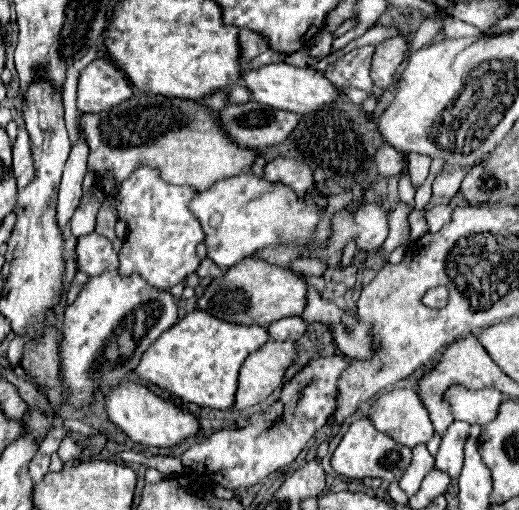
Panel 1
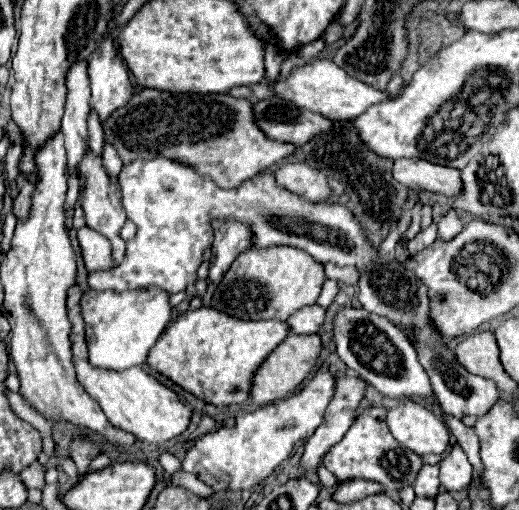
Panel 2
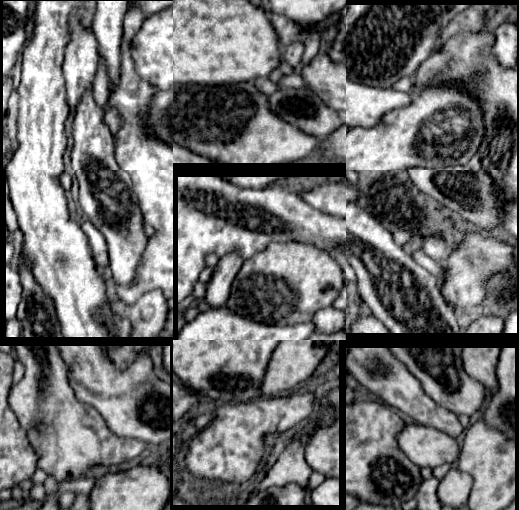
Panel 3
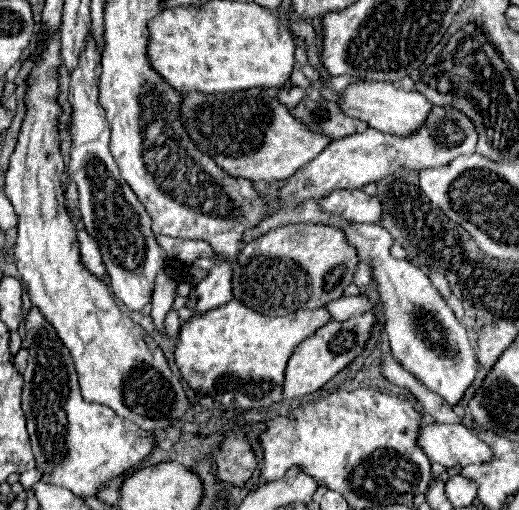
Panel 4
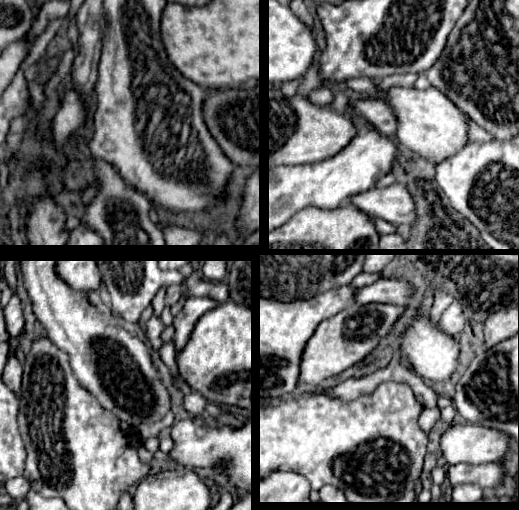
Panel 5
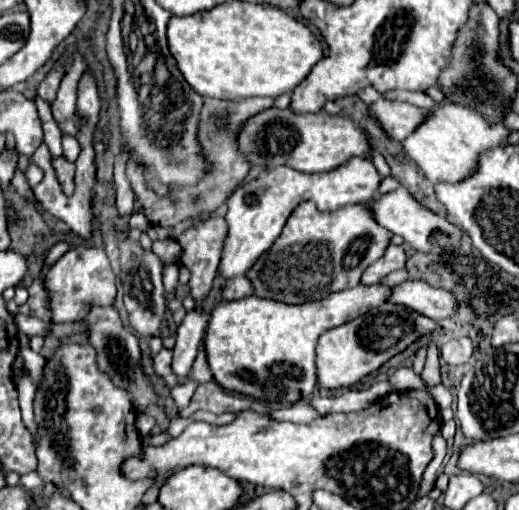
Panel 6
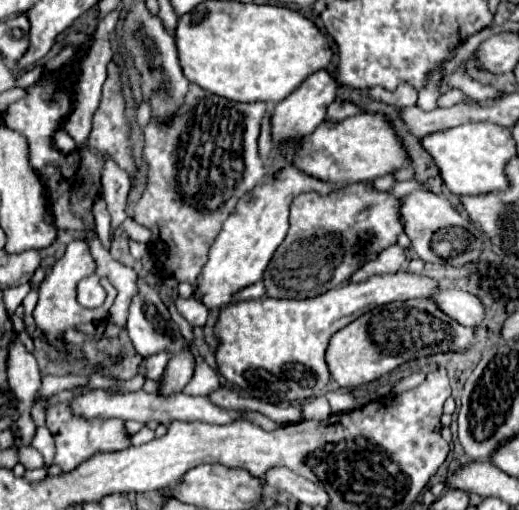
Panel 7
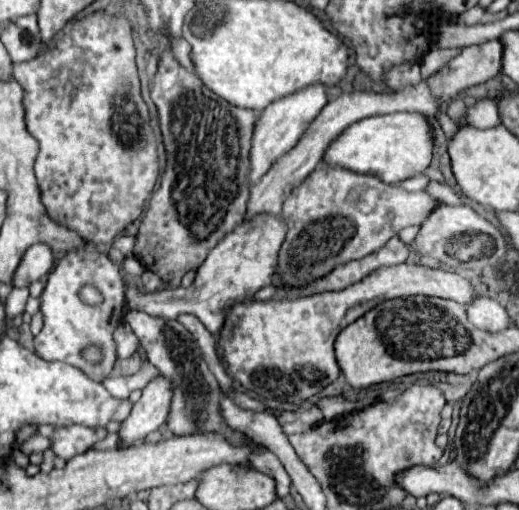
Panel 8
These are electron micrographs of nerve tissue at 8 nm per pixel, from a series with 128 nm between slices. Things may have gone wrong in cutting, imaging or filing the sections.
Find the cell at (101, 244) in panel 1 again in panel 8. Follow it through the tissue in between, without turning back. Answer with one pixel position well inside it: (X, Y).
(70, 325)

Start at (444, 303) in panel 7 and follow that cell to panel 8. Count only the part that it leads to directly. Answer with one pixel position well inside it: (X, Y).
(486, 314)

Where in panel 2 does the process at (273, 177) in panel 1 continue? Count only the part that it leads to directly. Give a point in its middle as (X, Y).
(310, 183)

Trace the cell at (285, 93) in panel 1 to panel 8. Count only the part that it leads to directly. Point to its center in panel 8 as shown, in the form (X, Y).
(492, 167)

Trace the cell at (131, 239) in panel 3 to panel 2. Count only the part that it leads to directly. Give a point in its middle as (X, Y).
(102, 205)

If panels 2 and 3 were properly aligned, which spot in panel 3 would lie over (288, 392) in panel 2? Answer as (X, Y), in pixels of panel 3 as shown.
(281, 386)

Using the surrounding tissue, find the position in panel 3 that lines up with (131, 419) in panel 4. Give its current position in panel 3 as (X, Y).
(128, 424)

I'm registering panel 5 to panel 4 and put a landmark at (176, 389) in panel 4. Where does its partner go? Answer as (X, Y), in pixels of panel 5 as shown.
(167, 395)

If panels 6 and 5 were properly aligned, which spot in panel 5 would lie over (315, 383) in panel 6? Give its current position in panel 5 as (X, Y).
(314, 375)

